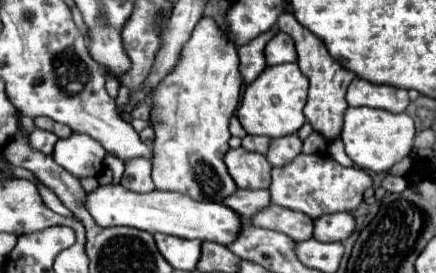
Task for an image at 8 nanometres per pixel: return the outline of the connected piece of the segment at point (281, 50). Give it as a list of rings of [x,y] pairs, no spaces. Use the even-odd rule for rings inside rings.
[[[278,32],[264,50],[266,56],[266,64],[268,66],[276,66],[276,64],[284,64],[284,62],[296,62],[296,48],[294,48],[294,40],[282,32]]]

